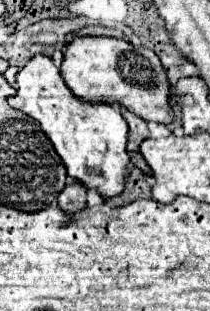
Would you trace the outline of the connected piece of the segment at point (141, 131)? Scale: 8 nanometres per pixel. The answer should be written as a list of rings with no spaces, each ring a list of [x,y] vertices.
[[[120,108],[120,114],[124,116],[124,120],[128,122],[128,154],[130,154],[130,158],[132,158],[132,162],[134,162],[134,166],[136,168],[140,168],[144,174],[152,174],[150,172],[150,166],[144,162],[144,158],[142,158],[142,154],[140,154],[140,144],[150,136],[150,130],[148,130],[148,126],[146,126],[146,122],[142,120],[142,118],[138,118],[136,114],[132,114],[132,112],[126,112],[124,108]]]

